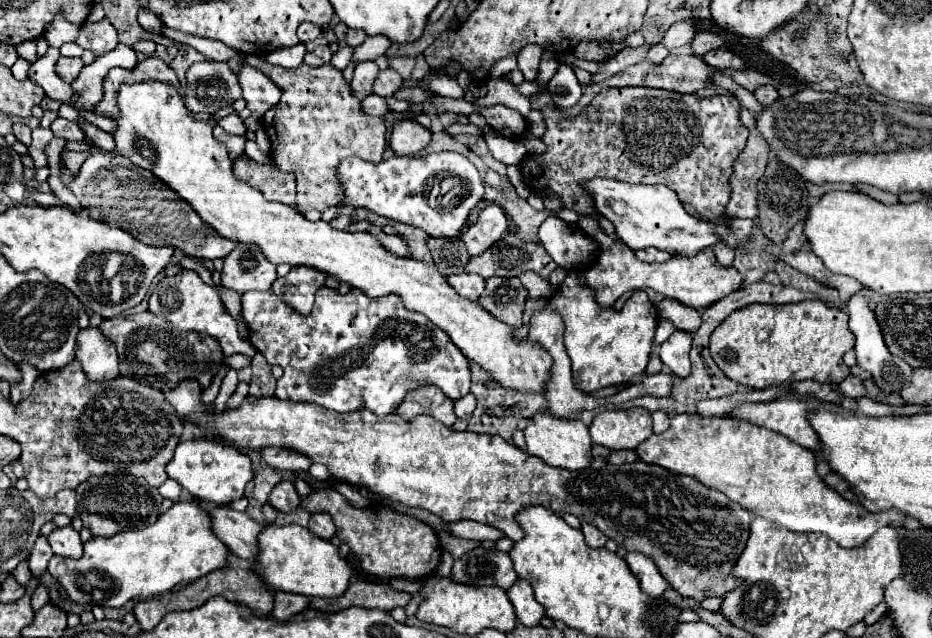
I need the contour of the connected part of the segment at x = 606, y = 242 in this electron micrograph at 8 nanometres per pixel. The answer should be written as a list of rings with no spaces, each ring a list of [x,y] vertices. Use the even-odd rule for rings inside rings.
[[[601,239],[599,245],[603,245],[603,251],[597,255],[597,261],[583,271],[583,281],[595,289],[595,299],[601,307],[611,307],[629,289],[653,289],[687,307],[707,309],[711,303],[717,303],[731,291],[739,291],[739,287],[743,287],[741,273],[735,267],[723,267],[717,263],[713,249],[699,251],[695,257],[673,255],[667,263],[643,263],[617,239]]]

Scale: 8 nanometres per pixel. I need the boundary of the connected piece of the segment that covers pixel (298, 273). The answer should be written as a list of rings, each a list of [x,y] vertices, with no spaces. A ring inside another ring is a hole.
[[[293,267],[285,277],[275,279],[271,291],[285,303],[289,303],[293,309],[307,315],[313,307],[315,293],[319,287],[323,287],[325,279],[327,275],[311,267]]]

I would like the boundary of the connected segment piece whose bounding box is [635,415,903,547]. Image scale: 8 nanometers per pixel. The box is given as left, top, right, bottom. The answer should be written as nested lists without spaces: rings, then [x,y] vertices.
[[[675,415],[665,433],[651,435],[635,453],[645,463],[689,475],[705,487],[721,491],[755,517],[777,521],[791,531],[825,533],[841,547],[859,547],[887,525],[903,529],[897,511],[869,513],[859,503],[845,501],[837,491],[831,491],[817,477],[815,455],[809,449],[741,419]]]

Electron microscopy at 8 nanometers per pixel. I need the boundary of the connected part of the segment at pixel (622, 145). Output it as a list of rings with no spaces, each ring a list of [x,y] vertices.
[[[647,87],[605,89],[575,119],[563,119],[559,109],[543,107],[541,111],[547,121],[543,141],[547,151],[539,157],[529,155],[521,163],[523,177],[533,193],[541,193],[543,189],[553,191],[561,197],[567,209],[579,215],[589,215],[589,211],[595,211],[591,195],[579,185],[579,181],[607,177],[627,183],[663,183],[673,189],[683,203],[691,203],[705,219],[721,217],[731,193],[729,179],[733,175],[733,163],[741,155],[749,135],[747,127],[743,127],[739,119],[739,109],[741,105],[735,95],[699,97]]]

